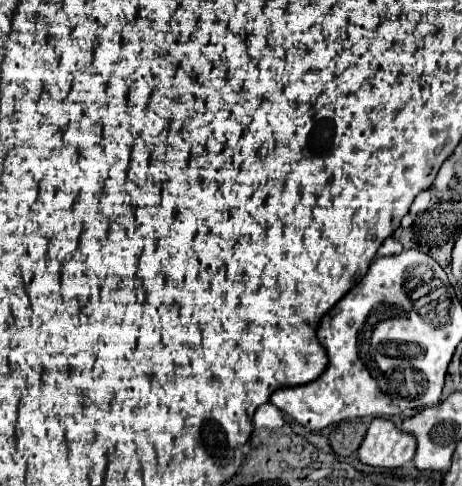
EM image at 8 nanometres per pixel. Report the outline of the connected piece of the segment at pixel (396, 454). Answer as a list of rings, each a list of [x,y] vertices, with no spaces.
[[[375,418],[367,430],[357,456],[371,468],[401,468],[415,456],[415,438],[401,432],[391,420]]]

